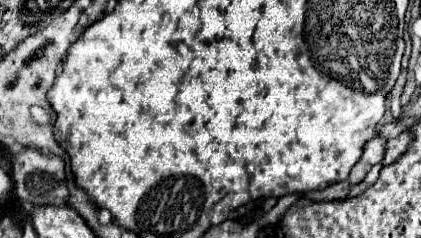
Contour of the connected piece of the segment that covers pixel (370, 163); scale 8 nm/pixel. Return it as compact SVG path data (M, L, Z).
M375 136L373 140L369 140L369 142L365 144L365 150L363 150L361 160L359 160L359 162L353 166L353 170L351 170L349 186L359 184L359 182L365 178L365 174L367 174L375 164L379 164L379 162L381 162L383 152L385 152L385 142L387 142L385 138Z

